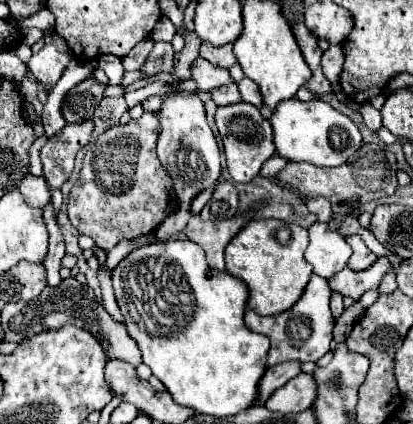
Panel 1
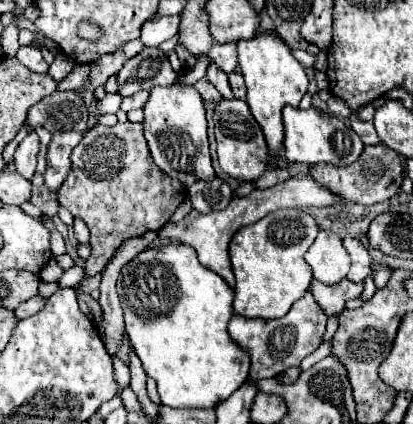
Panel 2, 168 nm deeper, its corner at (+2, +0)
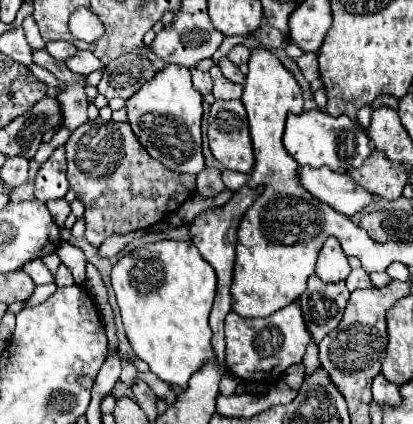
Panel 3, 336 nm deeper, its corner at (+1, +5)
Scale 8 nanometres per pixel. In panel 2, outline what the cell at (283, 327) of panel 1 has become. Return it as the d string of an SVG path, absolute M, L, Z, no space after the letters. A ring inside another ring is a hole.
M308 291L302 299L298 299L292 309L280 319L246 319L240 315L232 315L228 323L228 335L234 343L238 343L250 357L250 379L276 377L290 367L298 367L300 361L316 351L322 343L326 327L326 315L316 307L312 293Z

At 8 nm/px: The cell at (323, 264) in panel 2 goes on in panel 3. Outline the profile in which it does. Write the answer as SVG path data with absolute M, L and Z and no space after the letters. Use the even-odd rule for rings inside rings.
M327 238L325 244L321 246L319 256L317 256L315 274L323 282L339 282L349 276L349 262L337 238Z

